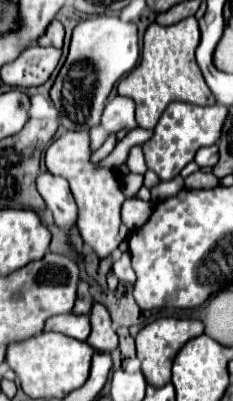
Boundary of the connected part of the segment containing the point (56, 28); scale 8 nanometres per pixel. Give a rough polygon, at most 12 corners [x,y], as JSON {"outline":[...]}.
{"outline":[[52,20],[40,46],[62,48],[64,26]]}

